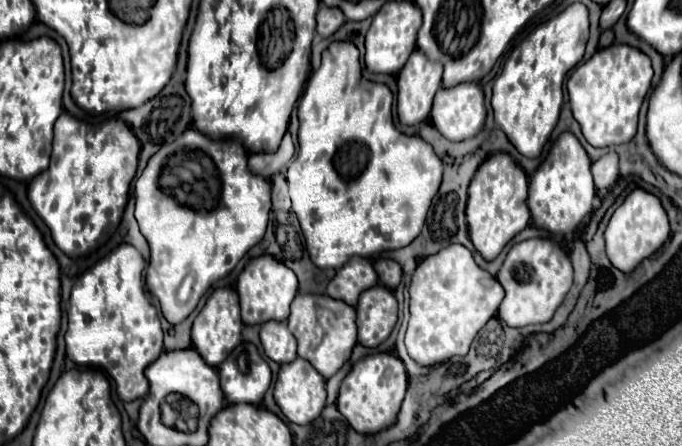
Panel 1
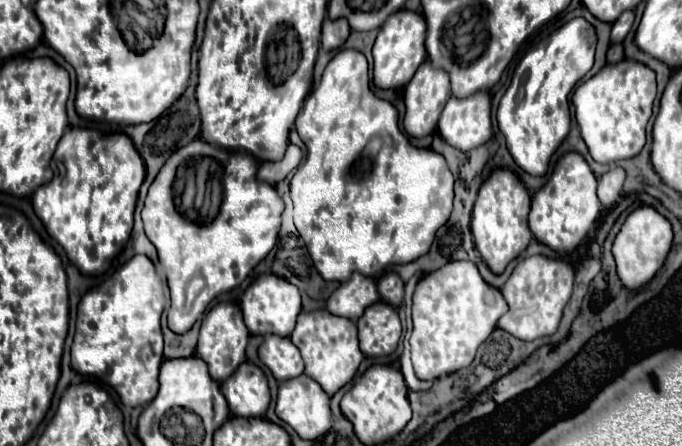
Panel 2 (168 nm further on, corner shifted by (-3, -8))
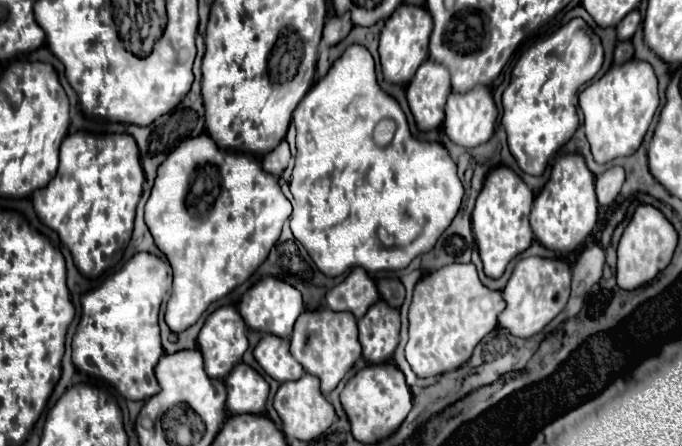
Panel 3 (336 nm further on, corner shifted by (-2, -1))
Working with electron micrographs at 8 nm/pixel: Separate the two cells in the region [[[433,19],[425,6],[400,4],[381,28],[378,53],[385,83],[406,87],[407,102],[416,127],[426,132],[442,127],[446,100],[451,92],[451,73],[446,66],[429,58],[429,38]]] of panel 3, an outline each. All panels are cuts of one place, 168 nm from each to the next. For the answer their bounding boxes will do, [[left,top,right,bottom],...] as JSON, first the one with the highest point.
[[378,1,433,87],[405,59,451,131]]

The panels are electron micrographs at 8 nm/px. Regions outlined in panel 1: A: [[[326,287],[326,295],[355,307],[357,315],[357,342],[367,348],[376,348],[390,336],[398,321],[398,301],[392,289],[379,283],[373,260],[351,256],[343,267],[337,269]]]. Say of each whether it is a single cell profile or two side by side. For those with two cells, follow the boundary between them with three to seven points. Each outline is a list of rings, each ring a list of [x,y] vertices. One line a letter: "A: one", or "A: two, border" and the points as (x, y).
A: two, border (378, 283), (367, 287), (359, 295), (355, 306)

